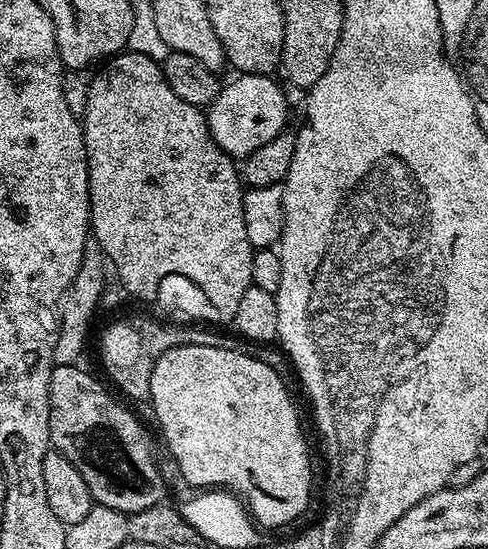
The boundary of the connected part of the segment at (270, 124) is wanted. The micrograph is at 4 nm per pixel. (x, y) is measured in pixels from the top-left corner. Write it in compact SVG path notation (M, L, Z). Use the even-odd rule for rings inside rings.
M271 75L234 76L232 83L224 82L220 86L217 97L206 108L207 132L213 141L227 155L232 157L246 157L252 155L261 145L273 141L288 126L287 112L289 106L286 101L284 88L278 82L274 83Z

